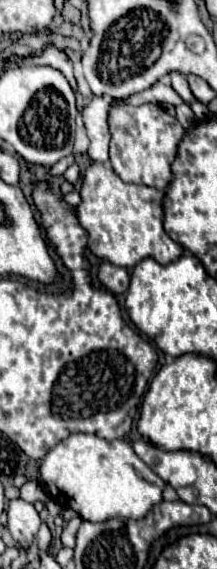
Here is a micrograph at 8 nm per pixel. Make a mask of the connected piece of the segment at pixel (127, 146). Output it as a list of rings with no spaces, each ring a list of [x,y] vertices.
[[[116,103],[110,111],[110,163],[114,161],[116,175],[126,183],[140,183],[160,191],[168,189],[172,183],[172,163],[176,159],[176,147],[184,137],[184,127],[176,117],[168,115],[160,105],[144,103],[140,107],[130,107]]]

